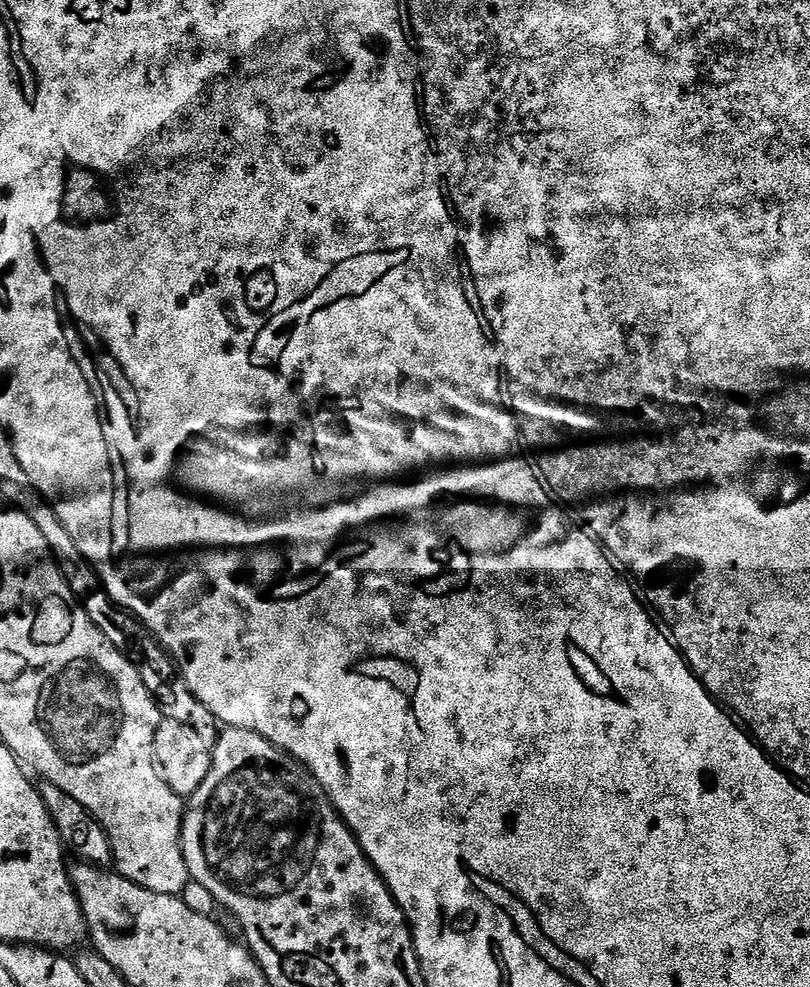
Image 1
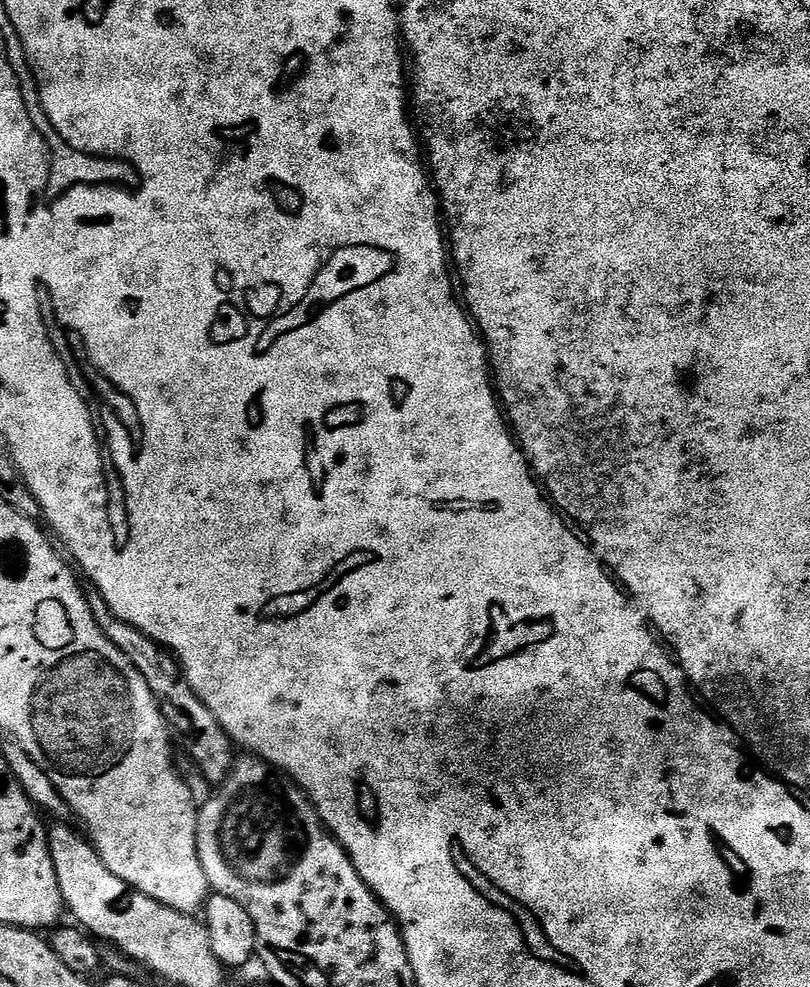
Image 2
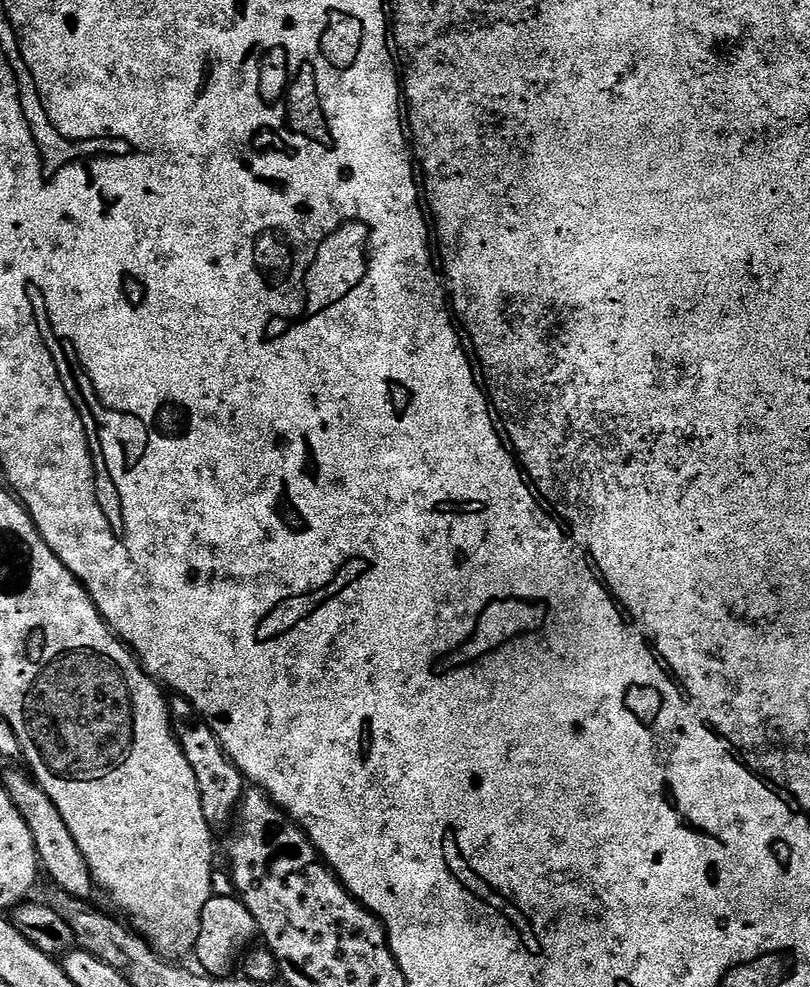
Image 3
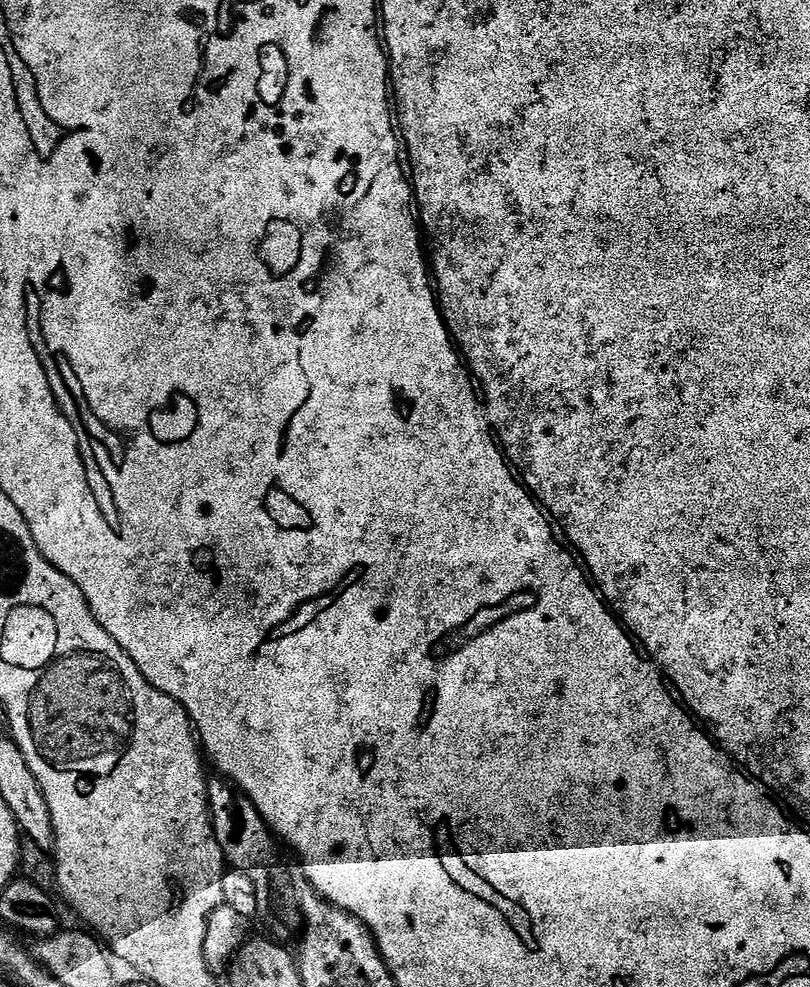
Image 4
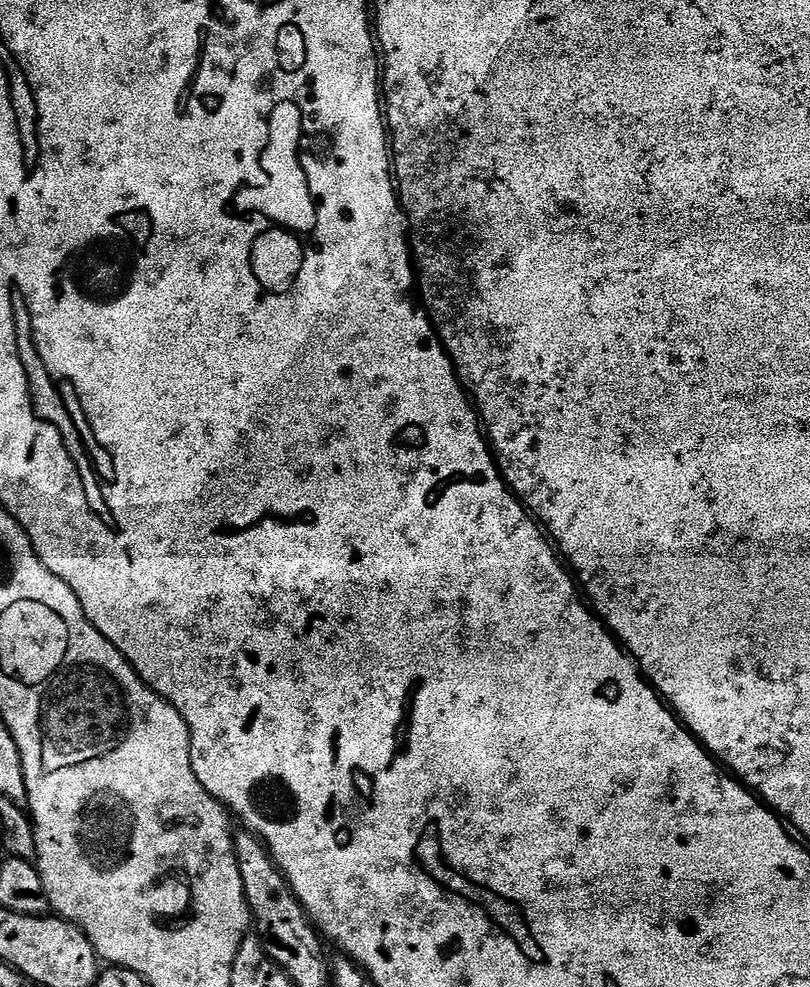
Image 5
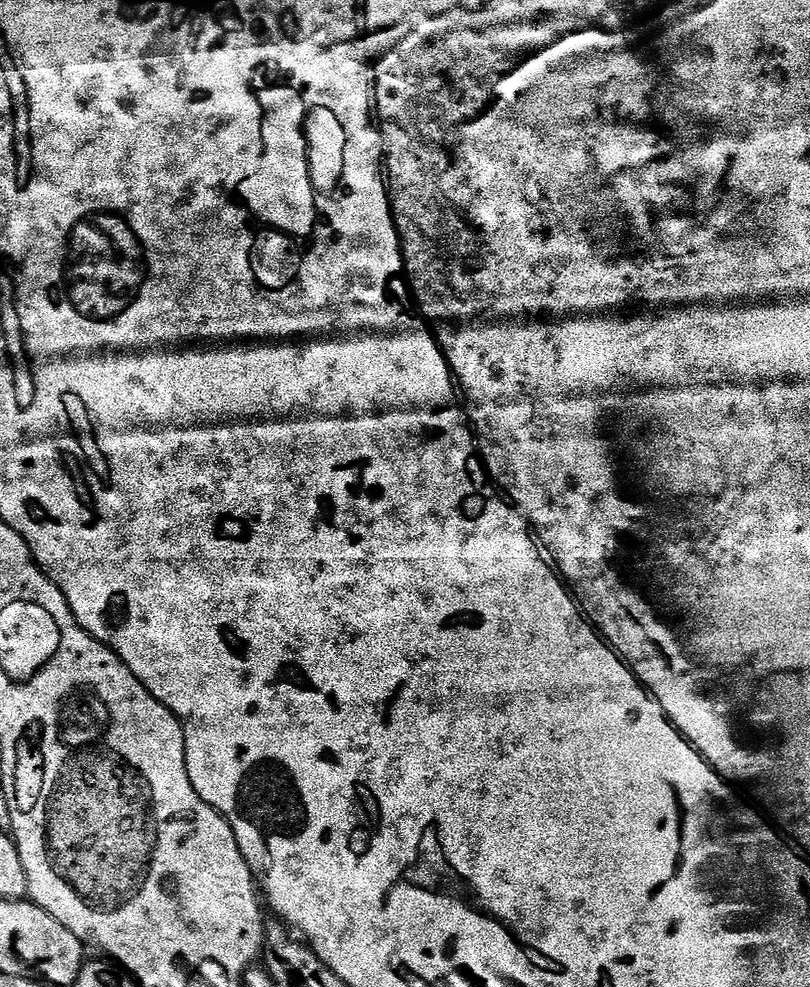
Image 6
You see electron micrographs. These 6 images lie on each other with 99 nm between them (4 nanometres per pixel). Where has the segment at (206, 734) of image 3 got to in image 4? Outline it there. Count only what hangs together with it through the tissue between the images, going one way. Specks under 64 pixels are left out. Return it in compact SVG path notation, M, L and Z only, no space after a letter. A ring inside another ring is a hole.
M224 778L208 780L208 813L212 815L212 829L218 838L225 861L240 872L248 875L256 887L256 904L260 908L272 908L276 900L272 895L284 888L284 876L276 865L276 844L274 833L268 823L258 814L254 802L245 796L235 784Z

